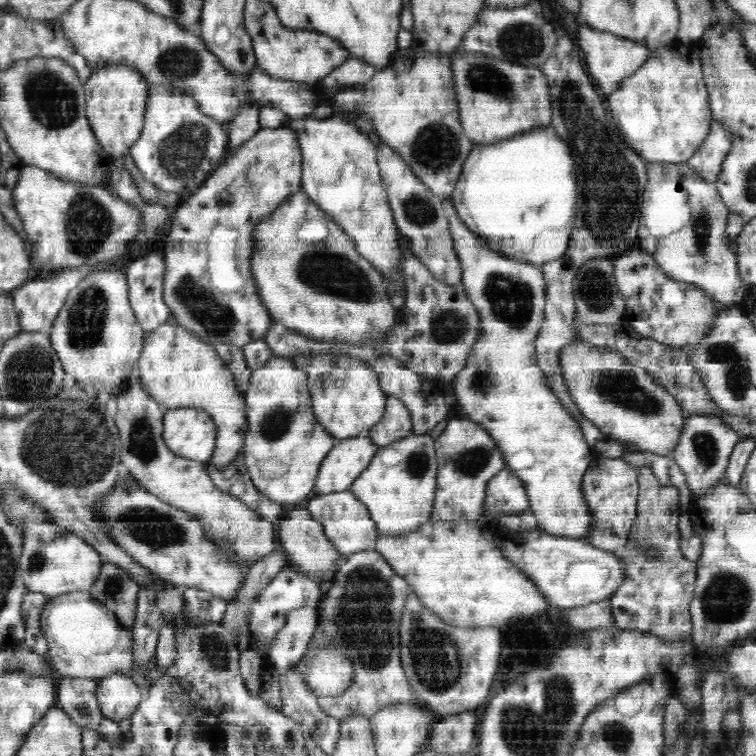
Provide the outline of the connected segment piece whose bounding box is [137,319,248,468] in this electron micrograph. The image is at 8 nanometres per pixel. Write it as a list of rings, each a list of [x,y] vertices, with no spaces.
[[[173,319],[166,321],[145,336],[144,346],[138,360],[139,379],[146,388],[146,393],[165,409],[196,407],[204,409],[216,423],[216,446],[211,458],[211,463],[216,468],[230,466],[236,456],[242,452],[247,435],[246,426],[247,408],[245,394],[240,393],[236,384],[240,377],[226,367],[224,360],[220,359],[215,347],[206,343],[196,333],[175,324]]]

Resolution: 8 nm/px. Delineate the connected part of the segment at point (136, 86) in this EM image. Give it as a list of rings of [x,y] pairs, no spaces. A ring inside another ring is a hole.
[[[104,65],[93,69],[83,85],[86,91],[86,116],[103,154],[112,164],[114,157],[125,155],[139,139],[150,84],[138,69],[130,65]]]

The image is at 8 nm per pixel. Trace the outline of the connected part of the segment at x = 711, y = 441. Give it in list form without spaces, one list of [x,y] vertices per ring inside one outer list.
[[[711,414],[687,416],[676,449],[670,453],[686,475],[687,485],[697,496],[704,496],[708,488],[725,482],[730,454],[742,438],[726,422]]]

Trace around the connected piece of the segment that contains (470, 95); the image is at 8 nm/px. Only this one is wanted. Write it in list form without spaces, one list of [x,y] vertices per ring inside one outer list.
[[[452,54],[452,85],[464,134],[474,144],[494,144],[516,134],[551,126],[552,101],[547,78],[541,68],[511,63],[488,54]]]

